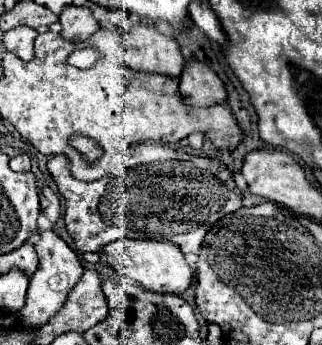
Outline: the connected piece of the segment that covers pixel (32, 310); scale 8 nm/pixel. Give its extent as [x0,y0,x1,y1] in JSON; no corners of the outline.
[18,230,84,328]

